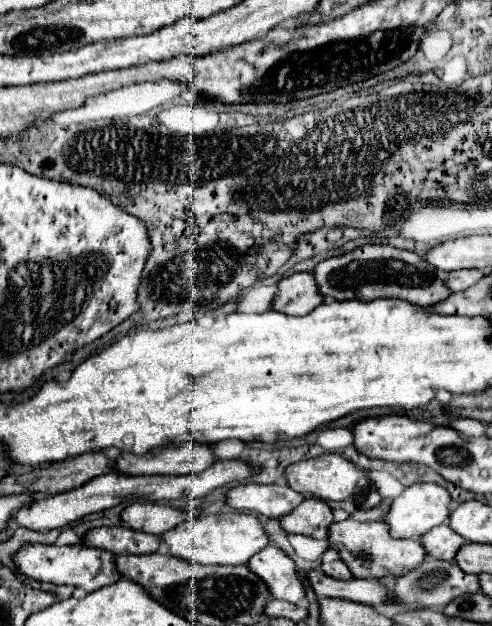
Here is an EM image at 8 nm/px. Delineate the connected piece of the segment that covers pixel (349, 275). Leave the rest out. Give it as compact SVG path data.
M365 244L349 254L323 260L315 268L315 280L325 300L377 300L377 298L401 298L423 308L433 308L443 302L451 290L445 284L447 272L431 268L419 254L399 250L383 244Z

